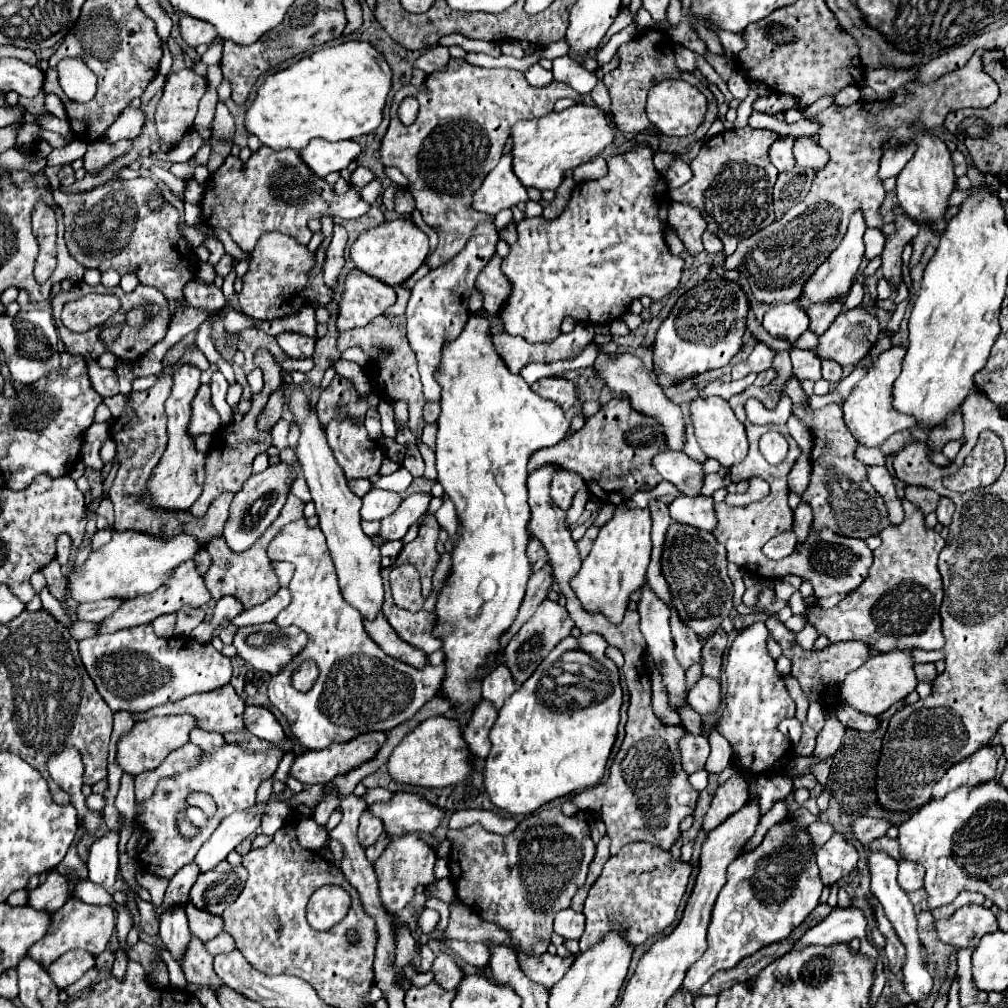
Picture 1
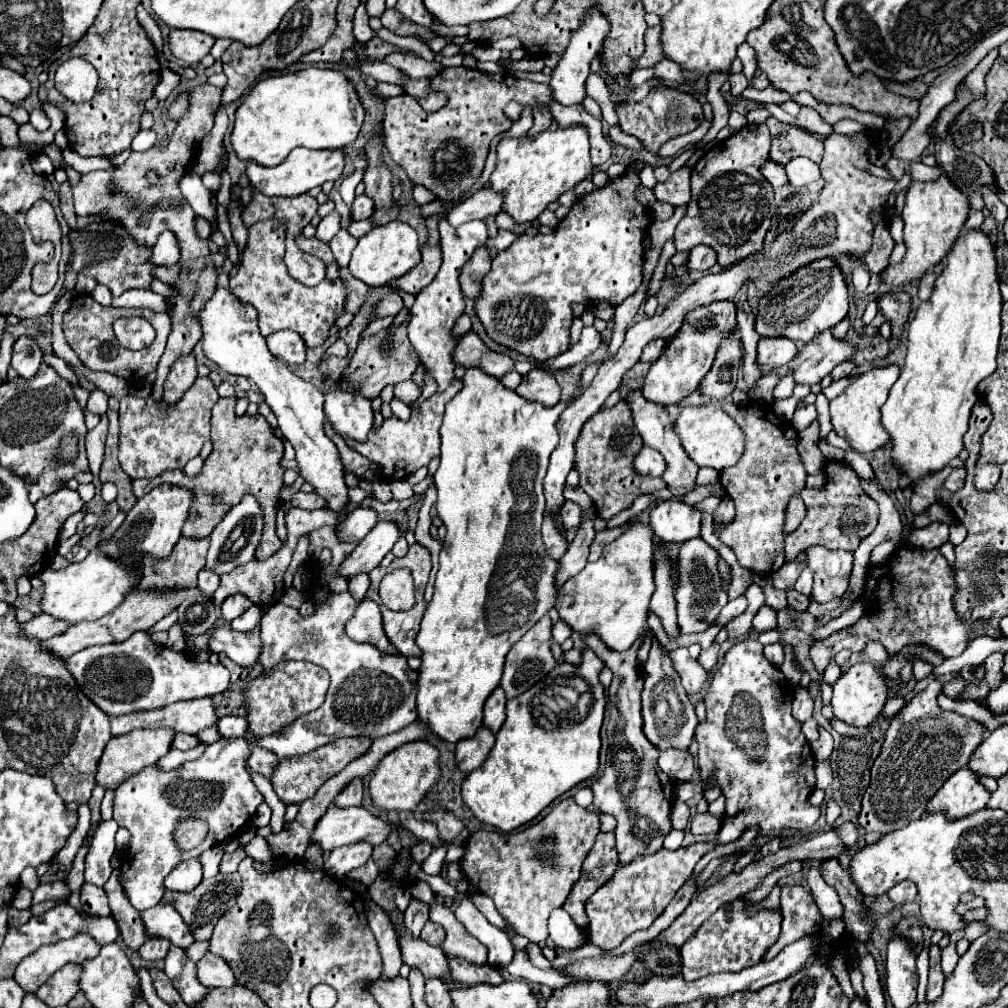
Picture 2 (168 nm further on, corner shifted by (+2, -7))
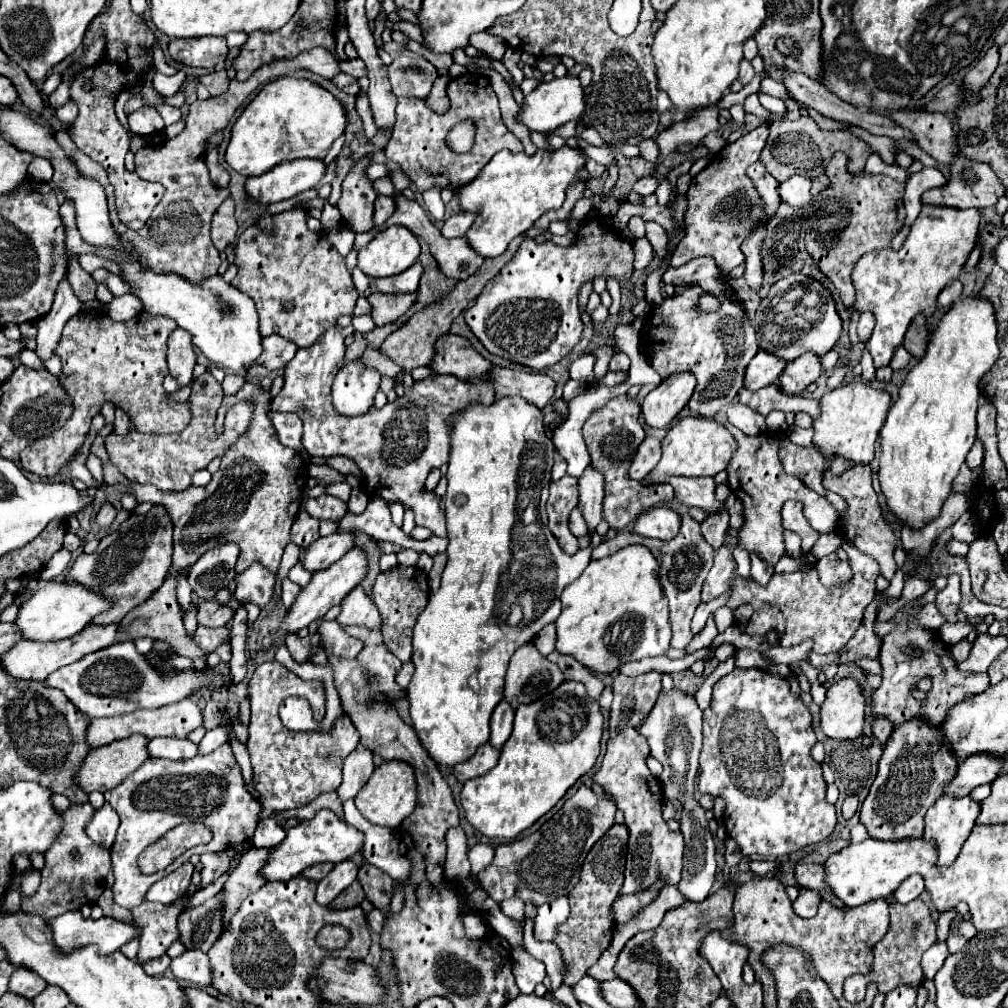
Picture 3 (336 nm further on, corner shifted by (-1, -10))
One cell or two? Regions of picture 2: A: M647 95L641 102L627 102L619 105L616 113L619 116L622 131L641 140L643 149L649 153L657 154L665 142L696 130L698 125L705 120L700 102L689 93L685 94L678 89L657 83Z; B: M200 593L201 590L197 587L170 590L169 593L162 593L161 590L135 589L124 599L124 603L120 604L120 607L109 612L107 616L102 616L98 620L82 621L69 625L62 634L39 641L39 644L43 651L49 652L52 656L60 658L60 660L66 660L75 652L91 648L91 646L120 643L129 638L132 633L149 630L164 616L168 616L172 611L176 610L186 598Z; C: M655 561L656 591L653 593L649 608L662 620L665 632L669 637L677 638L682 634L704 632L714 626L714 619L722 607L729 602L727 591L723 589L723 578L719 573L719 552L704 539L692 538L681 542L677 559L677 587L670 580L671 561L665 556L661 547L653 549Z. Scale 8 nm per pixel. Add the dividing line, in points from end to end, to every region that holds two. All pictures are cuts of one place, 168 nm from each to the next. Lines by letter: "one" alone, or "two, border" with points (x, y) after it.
A: one
B: one
C: two, border (674, 588), (676, 622), (680, 633)

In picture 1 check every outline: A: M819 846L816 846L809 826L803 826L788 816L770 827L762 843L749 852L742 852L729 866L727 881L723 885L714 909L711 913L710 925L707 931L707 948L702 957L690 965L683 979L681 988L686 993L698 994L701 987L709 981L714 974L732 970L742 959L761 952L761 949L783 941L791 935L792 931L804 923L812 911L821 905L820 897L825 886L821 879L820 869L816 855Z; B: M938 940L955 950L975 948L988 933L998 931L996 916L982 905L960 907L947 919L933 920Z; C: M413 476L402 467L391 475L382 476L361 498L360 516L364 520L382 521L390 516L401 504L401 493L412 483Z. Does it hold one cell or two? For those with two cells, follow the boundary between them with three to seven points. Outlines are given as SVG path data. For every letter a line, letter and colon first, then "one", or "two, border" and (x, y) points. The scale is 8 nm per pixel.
A: one
B: one
C: two, border (372, 488), (393, 489), (400, 493)

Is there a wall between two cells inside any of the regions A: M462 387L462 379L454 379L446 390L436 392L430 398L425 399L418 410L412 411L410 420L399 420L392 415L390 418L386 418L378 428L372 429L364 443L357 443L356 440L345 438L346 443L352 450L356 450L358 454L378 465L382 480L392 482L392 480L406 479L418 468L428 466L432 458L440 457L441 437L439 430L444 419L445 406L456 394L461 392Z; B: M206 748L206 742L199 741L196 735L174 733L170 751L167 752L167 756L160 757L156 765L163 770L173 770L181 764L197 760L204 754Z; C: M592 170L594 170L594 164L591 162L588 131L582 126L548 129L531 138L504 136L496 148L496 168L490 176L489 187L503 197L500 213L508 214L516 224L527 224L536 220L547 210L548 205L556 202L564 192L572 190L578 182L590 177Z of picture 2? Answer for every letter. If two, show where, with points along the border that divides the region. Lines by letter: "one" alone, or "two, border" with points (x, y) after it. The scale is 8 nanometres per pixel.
A: one
B: two, border (199, 741), (195, 746), (188, 749), (171, 749)
C: one

